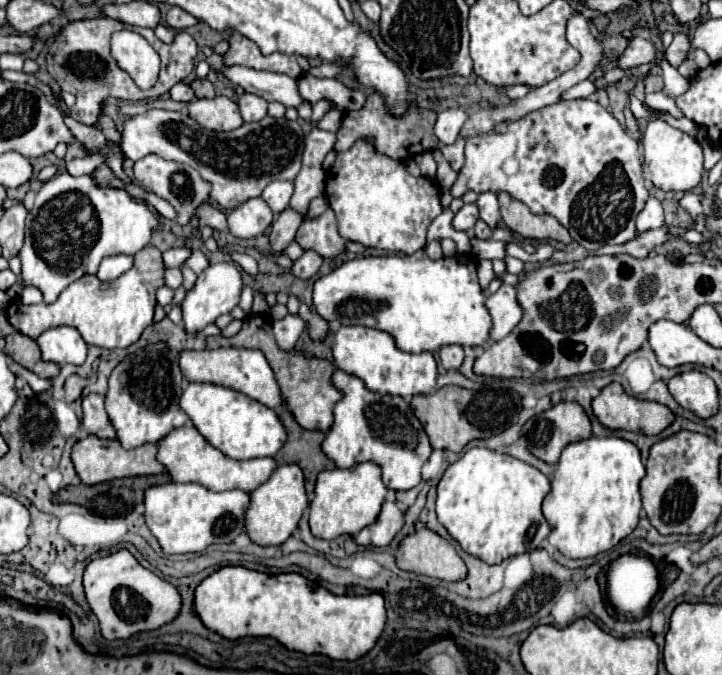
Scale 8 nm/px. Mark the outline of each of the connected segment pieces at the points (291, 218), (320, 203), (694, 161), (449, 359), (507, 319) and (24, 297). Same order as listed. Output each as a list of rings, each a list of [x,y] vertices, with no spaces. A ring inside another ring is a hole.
[[[285,208],[271,224],[271,234],[269,234],[271,250],[273,252],[283,252],[289,246],[289,242],[293,242],[295,232],[301,226],[301,222],[303,222],[301,212],[293,210],[293,208]]]
[[[319,196],[319,198],[311,200],[311,204],[309,204],[309,208],[307,208],[307,220],[313,220],[313,218],[321,216],[325,210],[327,210],[327,200],[325,200],[325,196]]]
[[[651,120],[643,130],[643,176],[663,192],[687,192],[701,184],[703,152],[695,138],[671,128],[663,120]]]
[[[443,346],[439,348],[439,358],[445,368],[459,368],[463,362],[463,348],[461,346]]]
[[[501,286],[485,300],[485,308],[489,310],[493,322],[487,342],[501,340],[507,332],[511,332],[511,328],[515,328],[515,324],[519,324],[521,308],[515,300],[515,286]]]
[[[23,288],[20,300],[23,304],[39,304],[43,300],[43,296],[41,296],[41,292],[37,288]]]

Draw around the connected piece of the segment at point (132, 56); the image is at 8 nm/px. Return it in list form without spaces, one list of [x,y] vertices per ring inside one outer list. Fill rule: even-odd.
[[[132,30],[115,32],[111,37],[111,54],[118,66],[129,72],[141,90],[149,90],[159,74],[159,56]]]

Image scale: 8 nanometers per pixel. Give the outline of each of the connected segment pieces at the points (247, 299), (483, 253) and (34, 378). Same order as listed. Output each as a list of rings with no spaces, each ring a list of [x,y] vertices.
[[[244,286],[238,305],[248,314],[252,314],[253,300],[254,300],[254,290],[248,286]]]
[[[471,238],[471,246],[473,246],[473,254],[483,260],[493,260],[493,258],[505,258],[505,242],[497,242],[497,240],[477,240],[477,238]]]
[[[9,362],[9,368],[11,368],[11,372],[15,374],[15,376],[21,376],[23,380],[27,380],[27,384],[33,388],[33,392],[35,394],[41,394],[41,392],[45,392],[45,390],[49,390],[51,388],[51,380],[47,380],[47,378],[39,378],[37,374],[33,374],[33,372],[29,372],[27,368],[23,368],[23,366],[19,366],[17,362]]]

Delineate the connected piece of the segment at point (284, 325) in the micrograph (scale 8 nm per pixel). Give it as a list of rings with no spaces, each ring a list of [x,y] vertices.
[[[289,314],[287,318],[273,322],[275,340],[277,340],[279,348],[285,350],[285,352],[289,352],[289,350],[295,348],[297,338],[299,338],[299,334],[301,334],[303,330],[305,330],[305,324],[303,324],[303,320],[301,320],[299,316],[291,316],[291,314]]]

